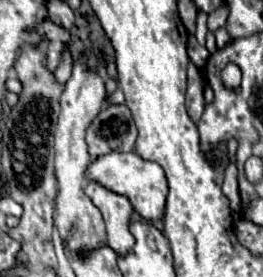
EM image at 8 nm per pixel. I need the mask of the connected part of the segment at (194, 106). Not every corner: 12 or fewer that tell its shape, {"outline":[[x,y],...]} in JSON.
{"outline":[[189,66],[187,112],[199,122],[205,108],[199,70]]}

